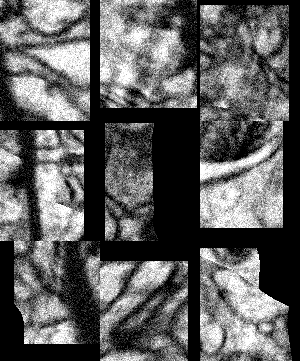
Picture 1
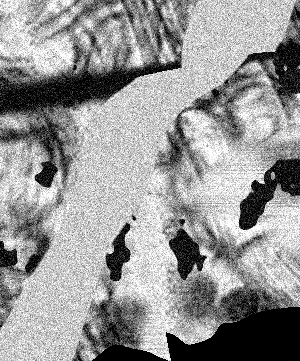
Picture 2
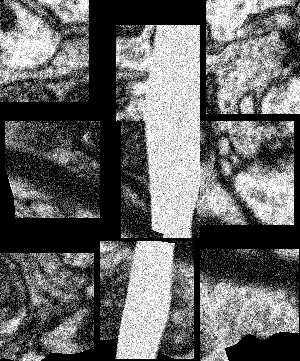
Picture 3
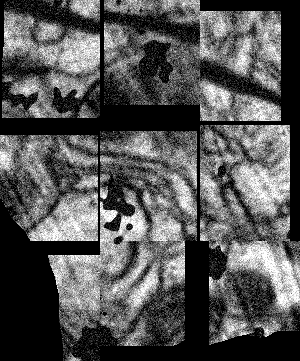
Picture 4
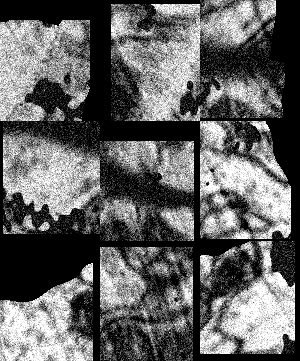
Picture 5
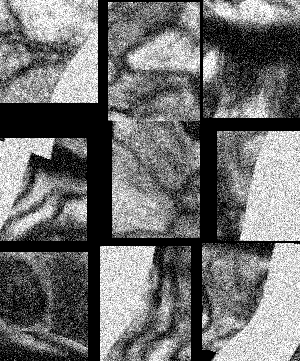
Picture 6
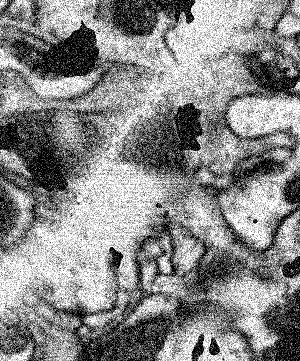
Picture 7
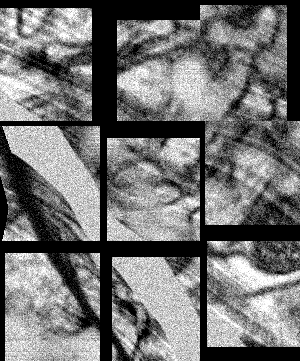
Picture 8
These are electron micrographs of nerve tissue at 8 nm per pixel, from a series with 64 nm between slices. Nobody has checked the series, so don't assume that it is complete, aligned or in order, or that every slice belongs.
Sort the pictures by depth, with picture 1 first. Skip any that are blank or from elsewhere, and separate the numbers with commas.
1, 2, 8, 4, 6, 5, 3, 7

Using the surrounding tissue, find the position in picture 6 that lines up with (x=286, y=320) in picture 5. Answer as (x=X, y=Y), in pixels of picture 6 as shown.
(x=62, y=23)

